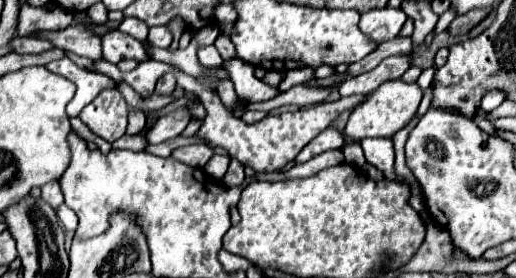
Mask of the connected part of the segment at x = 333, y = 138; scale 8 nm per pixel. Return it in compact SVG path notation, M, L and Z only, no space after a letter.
M330 126L324 132L320 132L310 144L304 146L304 150L296 156L296 162L306 162L306 160L310 160L326 150L338 150L342 146L344 146L344 136Z

